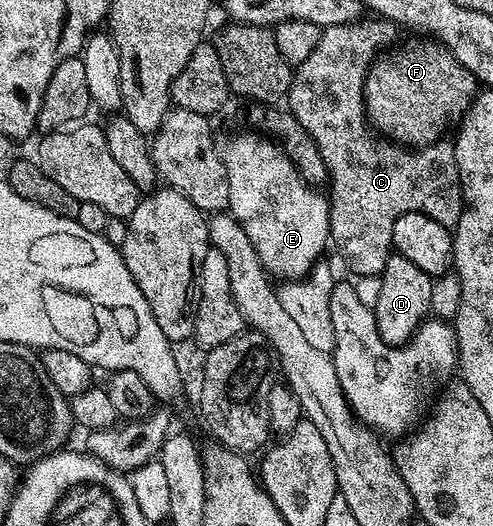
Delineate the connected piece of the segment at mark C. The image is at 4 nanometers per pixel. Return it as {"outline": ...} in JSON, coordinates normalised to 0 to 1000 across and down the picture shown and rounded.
{"outline":[[[732,34],[716,46],[688,46],[655,55],[645,87],[637,87],[637,103],[629,103],[621,118],[598,124],[592,162],[580,184],[582,211],[625,249],[637,278],[645,278],[645,293],[653,293],[653,308],[661,308],[669,464],[675,473],[682,470],[690,477],[716,527],[771,523],[791,485],[799,422],[807,422],[815,407],[854,403],[917,437],[933,420],[941,397],[925,293],[915,272],[886,270],[866,274],[862,281],[830,281],[759,255],[751,241],[746,219],[738,213],[738,150],[748,122],[781,93],[805,82],[807,53],[793,38],[746,36],[755,38]]]}

